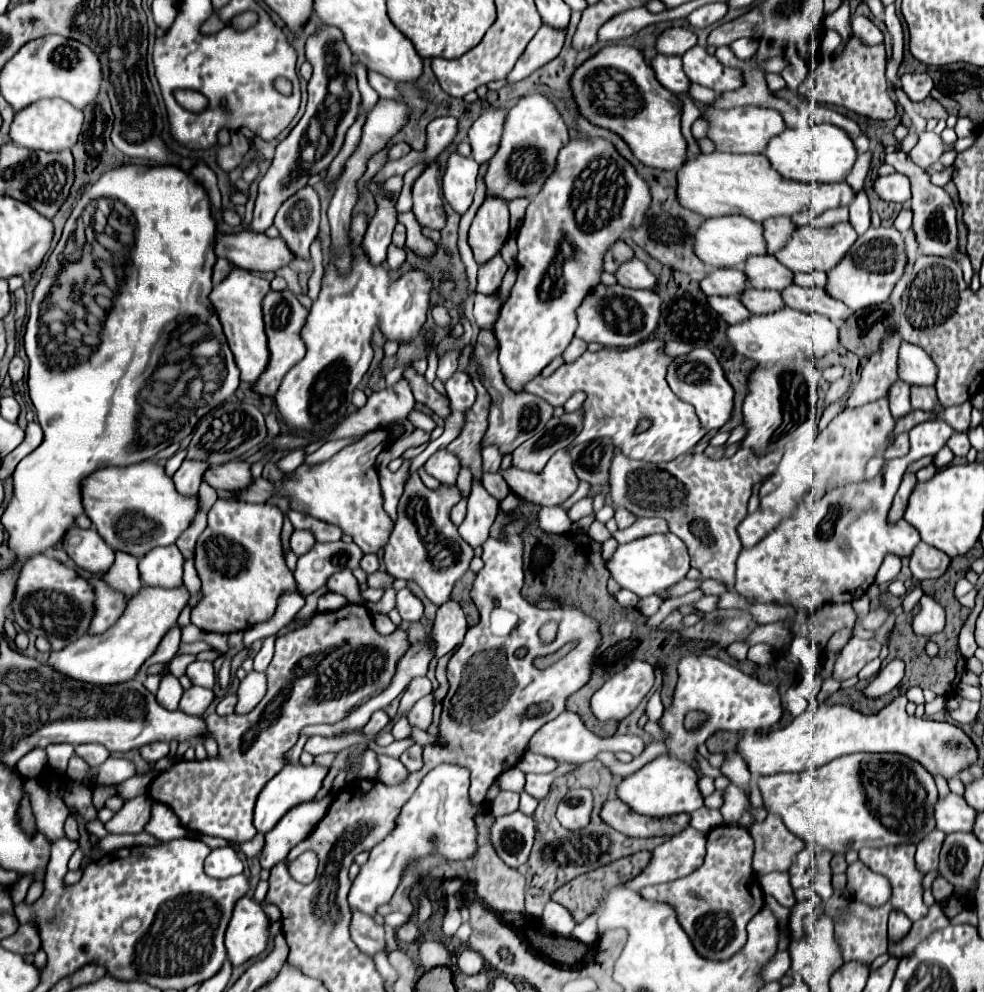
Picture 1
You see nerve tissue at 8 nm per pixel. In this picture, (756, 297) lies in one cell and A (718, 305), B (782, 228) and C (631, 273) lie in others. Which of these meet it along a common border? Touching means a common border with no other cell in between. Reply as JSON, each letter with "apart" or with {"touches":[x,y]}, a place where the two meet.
{"A":{"touches":[745,305]},"B":"apart","C":"apart"}

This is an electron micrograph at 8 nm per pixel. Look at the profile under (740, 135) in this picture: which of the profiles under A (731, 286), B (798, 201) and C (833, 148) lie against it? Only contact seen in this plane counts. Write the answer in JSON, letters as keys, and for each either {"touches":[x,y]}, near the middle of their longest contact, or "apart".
{"A":"apart","B":{"touches":[739,153]},"C":{"touches":[772,138]}}

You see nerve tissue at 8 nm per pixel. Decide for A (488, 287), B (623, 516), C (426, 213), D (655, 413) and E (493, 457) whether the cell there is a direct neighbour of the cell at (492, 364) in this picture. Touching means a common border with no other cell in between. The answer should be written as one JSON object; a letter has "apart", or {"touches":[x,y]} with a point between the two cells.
{"A":"apart","B":"apart","C":"apart","D":{"touches":[539,396]},"E":{"touches":[496,447]}}

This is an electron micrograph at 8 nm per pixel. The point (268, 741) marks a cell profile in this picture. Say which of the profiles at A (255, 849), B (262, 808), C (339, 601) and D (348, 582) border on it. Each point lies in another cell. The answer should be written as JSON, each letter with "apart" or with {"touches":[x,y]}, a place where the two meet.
{"A":{"touches":[244,841]},"B":{"touches":[257,798]},"C":{"touches":[332,610]},"D":{"touches":[357,603]}}

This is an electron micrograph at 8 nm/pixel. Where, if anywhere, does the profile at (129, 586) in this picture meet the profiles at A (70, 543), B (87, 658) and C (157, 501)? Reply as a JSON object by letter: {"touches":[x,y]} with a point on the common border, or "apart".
{"A":{"touches":[109,567]},"B":{"touches":[136,594]},"C":{"touches":[128,553]}}

